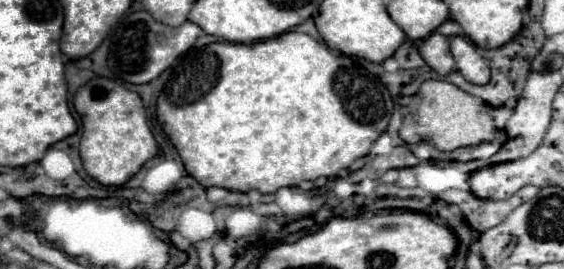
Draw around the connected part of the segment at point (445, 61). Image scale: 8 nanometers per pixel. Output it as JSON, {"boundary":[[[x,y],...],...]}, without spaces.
{"boundary":[[[437,31],[423,39],[423,43],[419,45],[419,55],[439,75],[449,75],[451,71],[455,71],[455,59],[449,51],[449,39]]]}

